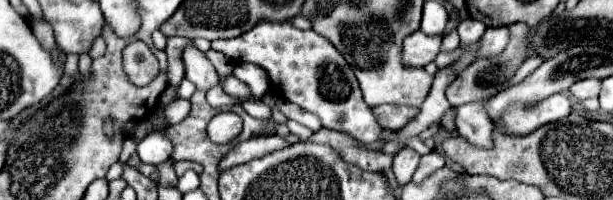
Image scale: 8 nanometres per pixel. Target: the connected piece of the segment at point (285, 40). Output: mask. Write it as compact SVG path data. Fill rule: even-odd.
M259 21L239 37L213 41L211 49L221 51L233 61L241 59L263 67L271 79L273 91L289 103L299 105L303 111L317 115L325 129L343 131L363 143L379 141L383 129L377 125L371 107L365 105L353 69L335 45L313 29L301 31L291 21Z

